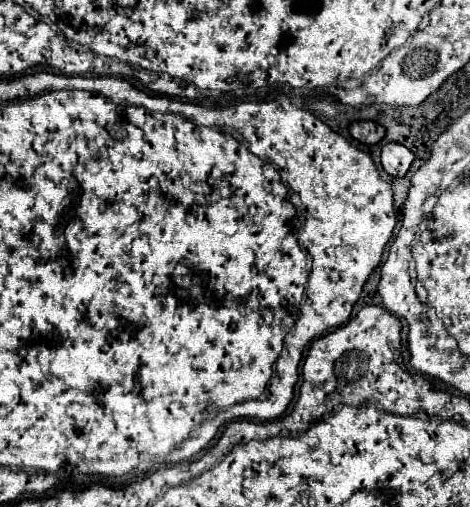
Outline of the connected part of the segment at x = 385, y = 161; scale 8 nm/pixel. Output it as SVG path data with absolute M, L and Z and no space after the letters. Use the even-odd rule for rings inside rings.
M387 142L381 150L381 164L391 176L405 176L413 162L413 152L397 142Z

